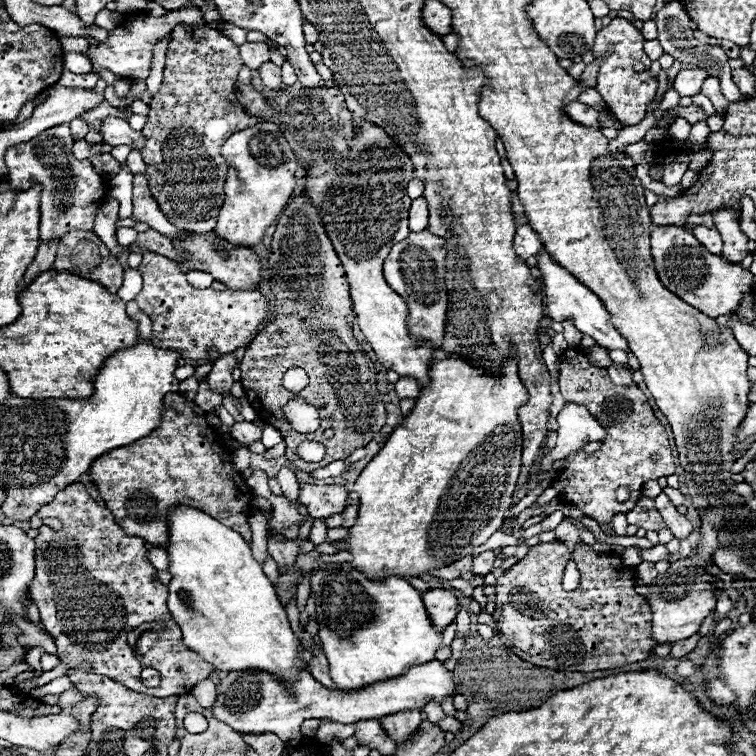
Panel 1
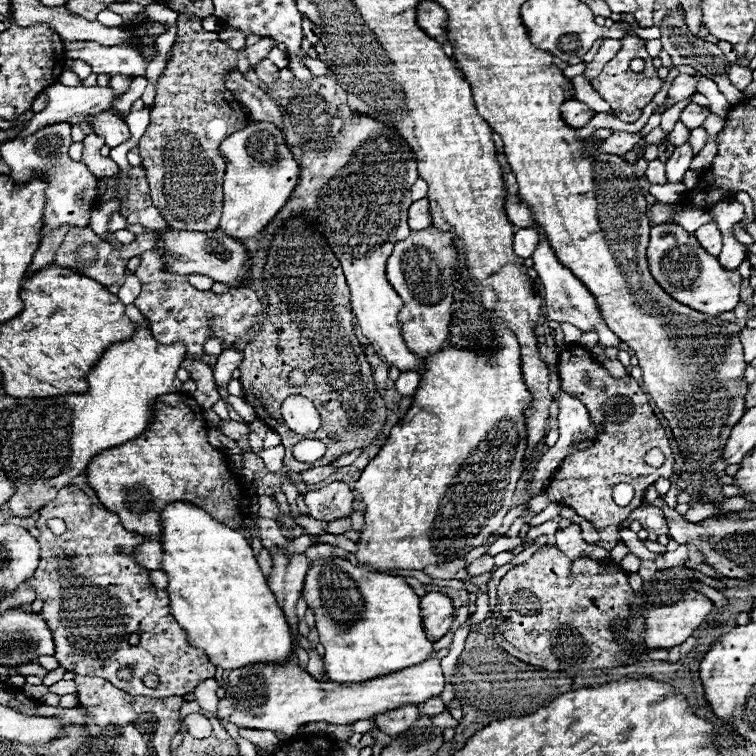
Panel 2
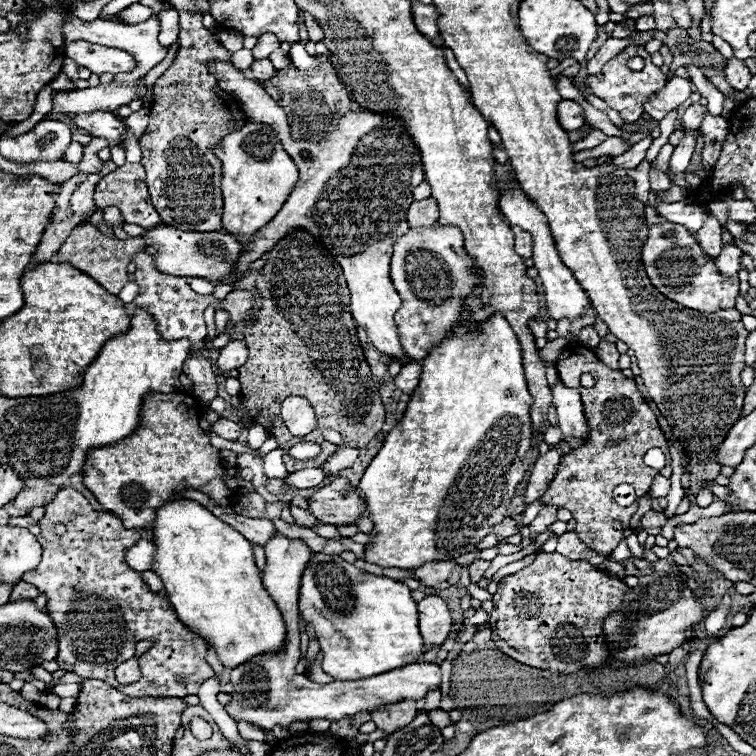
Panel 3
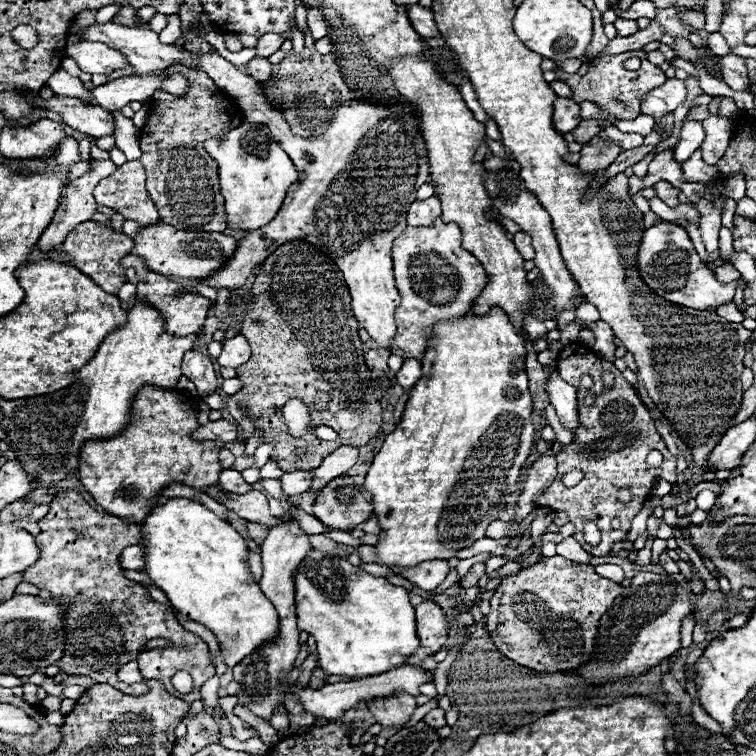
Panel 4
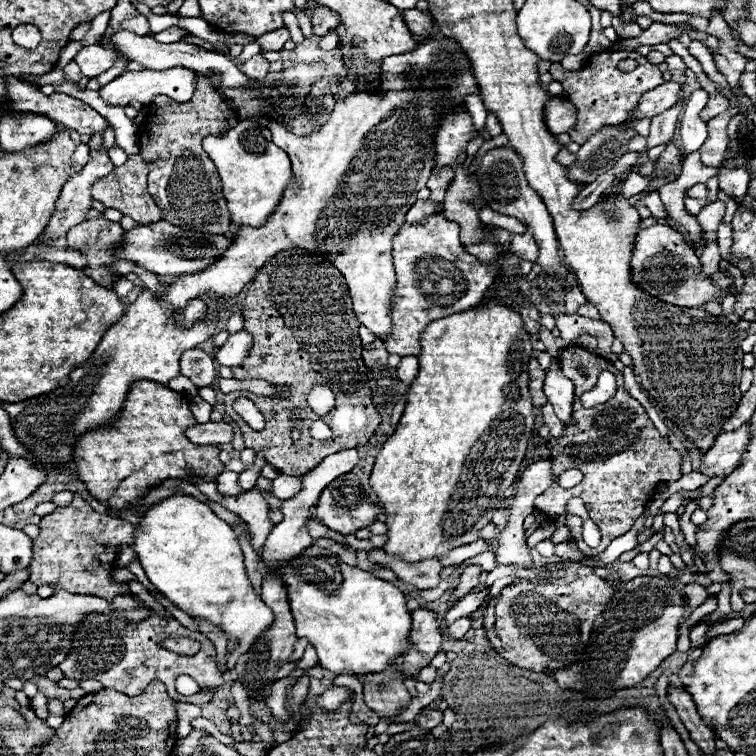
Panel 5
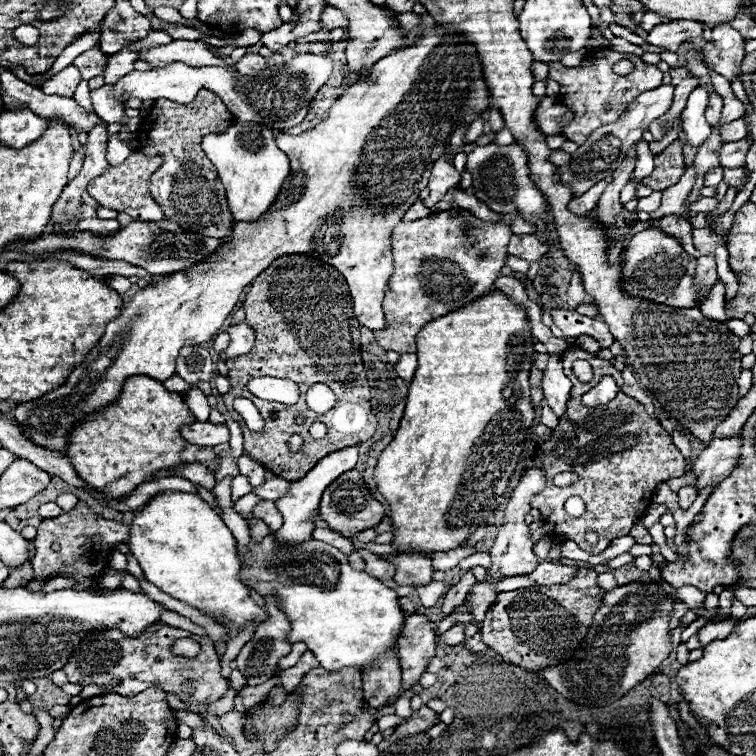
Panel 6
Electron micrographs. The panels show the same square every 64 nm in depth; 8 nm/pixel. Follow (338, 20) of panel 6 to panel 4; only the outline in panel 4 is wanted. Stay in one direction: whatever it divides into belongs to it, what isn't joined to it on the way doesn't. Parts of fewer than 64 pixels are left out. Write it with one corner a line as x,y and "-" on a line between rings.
312,8
308,10
308,28
310,28
314,40
324,38
326,32
328,32
328,26
326,26
324,16
320,16
320,12
316,12
316,10
312,10

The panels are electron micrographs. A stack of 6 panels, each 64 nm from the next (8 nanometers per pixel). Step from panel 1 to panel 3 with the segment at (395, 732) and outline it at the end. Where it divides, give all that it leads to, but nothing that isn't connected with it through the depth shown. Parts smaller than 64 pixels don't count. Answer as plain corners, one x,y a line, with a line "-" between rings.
404,700
400,704
392,704
392,708
378,708
372,712
372,720
380,730
386,734
392,734
404,726
408,726
418,714
416,702
414,700

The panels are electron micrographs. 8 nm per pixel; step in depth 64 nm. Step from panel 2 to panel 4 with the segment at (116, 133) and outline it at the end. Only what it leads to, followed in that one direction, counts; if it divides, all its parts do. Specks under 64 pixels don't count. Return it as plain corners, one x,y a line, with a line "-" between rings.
52,96
50,100
34,98
34,106
48,108
48,110
60,114
64,124
68,124
70,128
80,130
92,138
112,136
114,128
116,128
110,112
96,108
96,106
84,106
76,98
66,98
66,96

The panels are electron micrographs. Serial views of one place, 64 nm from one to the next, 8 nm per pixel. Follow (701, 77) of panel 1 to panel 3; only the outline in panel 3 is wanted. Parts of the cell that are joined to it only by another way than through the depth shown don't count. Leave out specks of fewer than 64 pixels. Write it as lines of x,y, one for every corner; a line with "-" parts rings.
672,76
666,82
666,86
660,92
656,92
652,100
648,100
644,112
648,112
656,120
662,120
670,110
678,108
684,100
688,100
690,94
692,94
692,82
688,78

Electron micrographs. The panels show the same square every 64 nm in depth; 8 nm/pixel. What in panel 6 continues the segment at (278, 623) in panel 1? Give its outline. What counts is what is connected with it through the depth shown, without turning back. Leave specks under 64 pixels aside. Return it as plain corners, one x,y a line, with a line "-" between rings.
166,490
154,496
136,512
130,524
128,546
148,582
208,616
226,618
230,630
242,630
252,622
260,626
268,620
268,612
252,600
250,588
238,578
240,556
236,552
236,538
198,494

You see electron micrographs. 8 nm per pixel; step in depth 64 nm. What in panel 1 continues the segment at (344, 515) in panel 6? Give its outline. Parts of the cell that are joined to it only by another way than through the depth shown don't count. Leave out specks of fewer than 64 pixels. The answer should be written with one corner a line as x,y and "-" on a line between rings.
302,484
298,502
308,508
312,518
328,518
332,514
340,514
348,506
348,490
336,484
318,486
318,484

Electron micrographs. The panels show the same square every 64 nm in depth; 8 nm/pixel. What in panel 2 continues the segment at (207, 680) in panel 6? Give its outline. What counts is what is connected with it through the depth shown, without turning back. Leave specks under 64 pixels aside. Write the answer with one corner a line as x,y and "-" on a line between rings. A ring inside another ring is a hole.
66,486
58,492
56,500
46,504
40,510
40,518
36,522
40,530
40,564
28,584
36,590
36,598
44,602
40,616
46,620
54,644
56,644
56,658
60,666
74,674
86,676
104,676
108,682
132,692
134,696
152,696
152,698
166,698
166,696
186,696
194,692
194,688
216,674
216,666
208,662
204,652
198,648
190,648
186,642
184,630
176,624
174,616
168,608
168,592
158,590
150,582
150,570
142,568
136,558
134,550
144,542
144,538
136,532
128,532
122,528
120,520
106,508
98,508
90,502
90,498
78,486
-
50,518
62,518
66,522
66,532
62,536
54,536
46,522
-
140,630
140,644
130,646
128,634
-
130,666
132,678
120,680
118,670
-
146,672
154,672
160,676
158,688
146,688
142,676

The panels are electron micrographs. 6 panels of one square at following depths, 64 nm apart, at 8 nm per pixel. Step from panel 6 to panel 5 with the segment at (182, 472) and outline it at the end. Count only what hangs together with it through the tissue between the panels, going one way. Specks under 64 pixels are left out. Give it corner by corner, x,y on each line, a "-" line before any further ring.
198,480
198,490
202,494
206,494
210,500
228,508
230,512
236,512
244,522
250,524
254,550
260,550
264,546
264,540
266,540
266,536
268,536
268,532
272,530
274,524
268,518
270,508
268,508
268,502
262,496
262,492
250,490
250,492
238,494
238,496
222,496
216,490
216,484
206,482
206,480

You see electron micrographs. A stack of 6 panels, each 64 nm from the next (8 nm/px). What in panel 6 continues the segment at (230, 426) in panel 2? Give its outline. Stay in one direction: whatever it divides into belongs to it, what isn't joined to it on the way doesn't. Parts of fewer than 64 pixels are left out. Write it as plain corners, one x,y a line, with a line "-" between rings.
194,422
190,426
184,426
182,436
196,446
218,446
226,444
230,440
230,432
224,424
212,424
212,422

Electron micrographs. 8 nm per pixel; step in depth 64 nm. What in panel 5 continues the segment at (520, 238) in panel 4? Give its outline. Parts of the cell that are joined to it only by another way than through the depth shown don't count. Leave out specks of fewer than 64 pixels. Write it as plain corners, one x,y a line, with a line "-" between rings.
514,234
510,240
510,252
528,262
536,262
538,258
538,248
530,234

